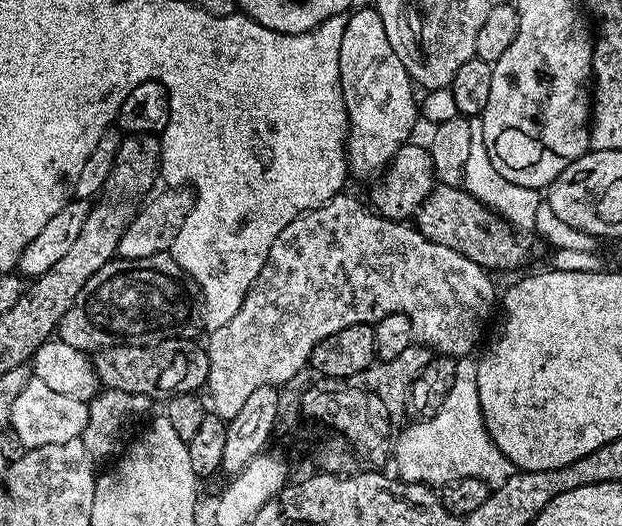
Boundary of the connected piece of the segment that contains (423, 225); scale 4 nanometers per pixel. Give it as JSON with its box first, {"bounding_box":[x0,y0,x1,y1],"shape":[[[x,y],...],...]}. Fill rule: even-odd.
{"bounding_box":[414,184,524,271],"shape":[[[437,184],[421,203],[414,227],[426,239],[466,255],[466,259],[489,271],[516,269],[524,261],[524,245],[516,238],[519,237],[517,230],[459,185]]]}

